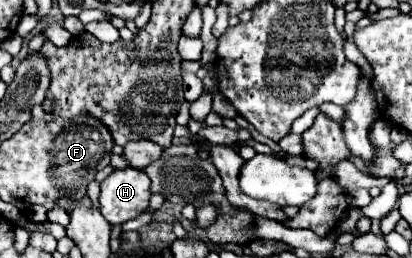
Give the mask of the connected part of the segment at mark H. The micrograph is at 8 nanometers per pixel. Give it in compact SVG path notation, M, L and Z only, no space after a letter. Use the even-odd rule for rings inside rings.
M118 169L100 185L100 213L110 225L122 225L148 209L150 177L138 169Z

